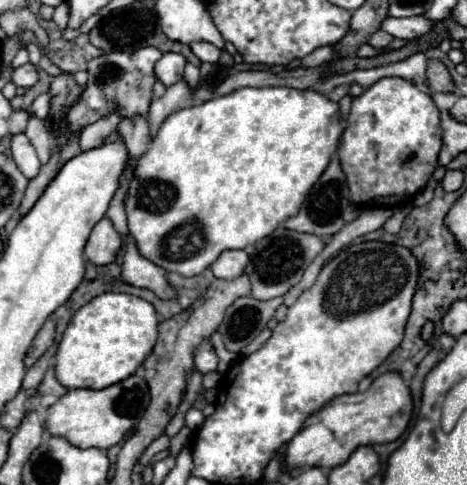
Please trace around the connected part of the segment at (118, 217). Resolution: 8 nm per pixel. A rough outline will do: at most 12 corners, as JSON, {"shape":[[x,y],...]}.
{"shape":[[132,172],[120,178],[120,188],[112,198],[106,216],[112,220],[114,228],[120,234],[128,236],[124,198]]}

